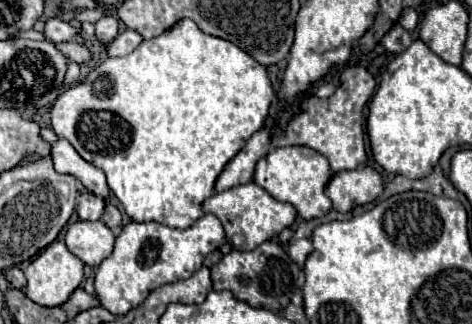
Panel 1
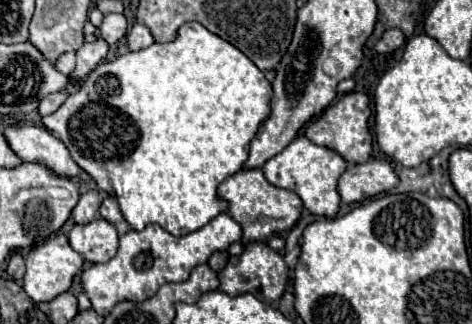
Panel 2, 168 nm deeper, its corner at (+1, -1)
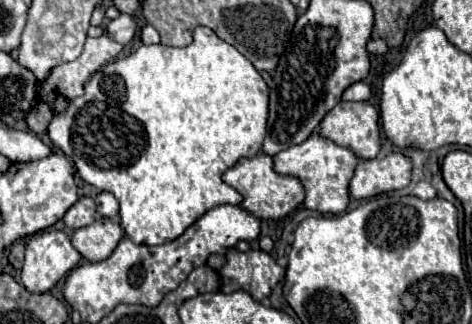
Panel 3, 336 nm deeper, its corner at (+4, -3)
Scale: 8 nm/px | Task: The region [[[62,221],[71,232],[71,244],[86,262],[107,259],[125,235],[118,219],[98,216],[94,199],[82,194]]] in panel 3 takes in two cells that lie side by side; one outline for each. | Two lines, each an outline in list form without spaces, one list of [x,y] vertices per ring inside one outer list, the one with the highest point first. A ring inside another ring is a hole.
[[[81,194],[79,200],[65,212],[62,221],[64,222],[67,231],[71,232],[76,229],[81,229],[81,227],[91,225],[91,223],[97,219],[97,216],[94,199]]]
[[[97,216],[91,225],[71,231],[70,238],[83,261],[97,262],[107,259],[124,235],[118,219]]]

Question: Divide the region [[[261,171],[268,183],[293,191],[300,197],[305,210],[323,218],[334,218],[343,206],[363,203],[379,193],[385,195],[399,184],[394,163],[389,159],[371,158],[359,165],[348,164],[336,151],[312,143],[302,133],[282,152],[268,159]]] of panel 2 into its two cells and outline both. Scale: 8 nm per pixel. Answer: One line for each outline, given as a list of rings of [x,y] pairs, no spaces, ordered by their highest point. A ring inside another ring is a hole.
[[[300,133],[282,152],[268,159],[262,165],[261,171],[271,185],[296,193],[303,203],[303,208],[312,215],[334,218],[343,207],[337,190],[337,182],[346,171],[347,165],[349,165],[348,162],[336,151],[318,146]]]
[[[371,158],[359,165],[349,164],[337,182],[341,204],[345,206],[363,203],[375,198],[379,193],[385,195],[397,187],[398,180],[394,163],[391,163],[389,159]]]

